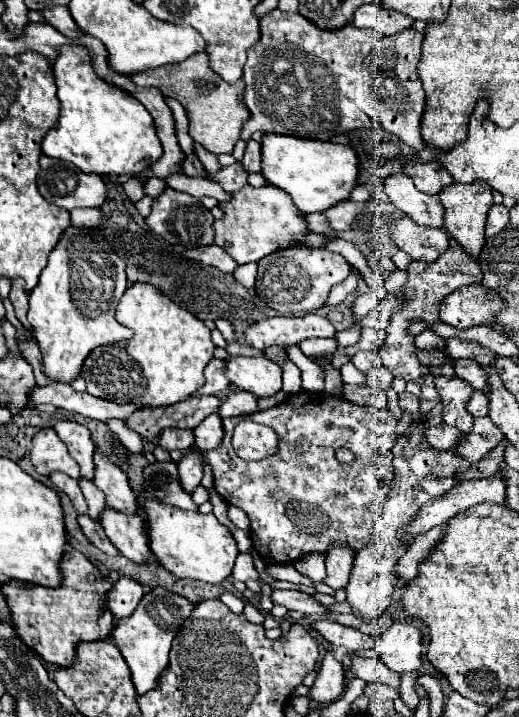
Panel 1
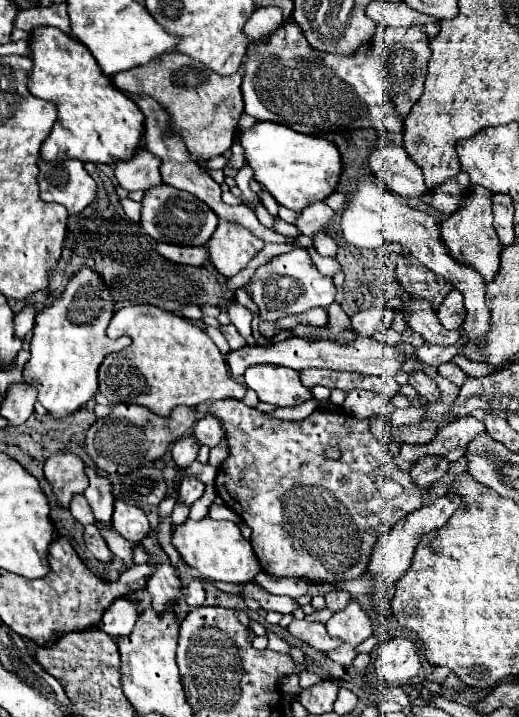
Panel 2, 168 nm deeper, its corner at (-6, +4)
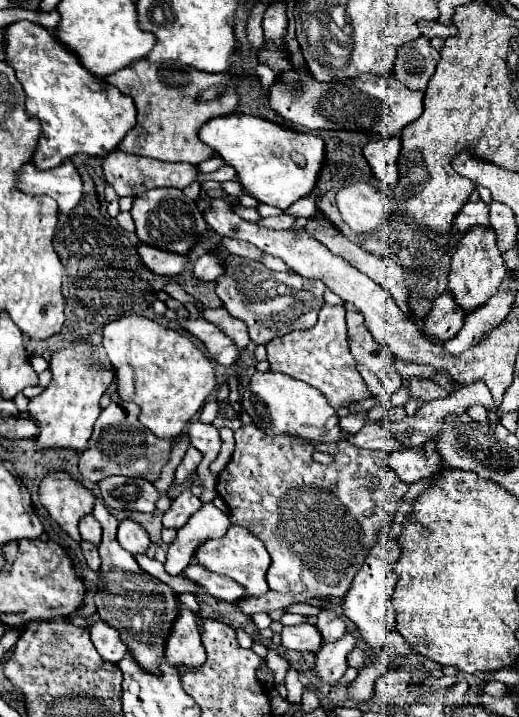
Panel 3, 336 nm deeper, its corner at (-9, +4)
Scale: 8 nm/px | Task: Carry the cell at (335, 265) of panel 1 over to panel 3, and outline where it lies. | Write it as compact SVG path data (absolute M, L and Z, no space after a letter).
M233 258L225 264L227 276L217 280L217 296L231 316L241 318L249 326L249 336L255 344L267 344L275 336L283 336L297 328L309 328L317 320L319 310L325 306L323 292L325 282L303 278L301 274L287 270L275 272L255 260Z

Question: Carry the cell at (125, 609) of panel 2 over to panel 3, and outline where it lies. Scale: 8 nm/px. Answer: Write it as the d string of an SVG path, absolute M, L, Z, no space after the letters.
M103 620L93 622L89 632L91 632L91 642L95 644L97 652L107 662L117 664L123 658L123 654L127 652L127 646L123 646L123 642L119 642L119 632L115 632L115 628L107 626L107 622L103 622Z

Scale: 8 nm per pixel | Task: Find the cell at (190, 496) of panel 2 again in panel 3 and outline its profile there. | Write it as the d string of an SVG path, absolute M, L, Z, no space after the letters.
M189 488L183 490L173 500L171 508L163 514L163 526L167 526L167 528L181 528L189 520L189 516L201 508L201 504L203 502L199 500L199 496L195 496Z

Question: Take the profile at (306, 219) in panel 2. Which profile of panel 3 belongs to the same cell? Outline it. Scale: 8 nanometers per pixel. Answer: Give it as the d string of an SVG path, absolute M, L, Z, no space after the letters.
M281 214L281 216L275 216L275 218L261 218L257 224L267 226L267 228L275 228L275 230L287 230L287 228L291 228L295 222L297 222L297 216Z

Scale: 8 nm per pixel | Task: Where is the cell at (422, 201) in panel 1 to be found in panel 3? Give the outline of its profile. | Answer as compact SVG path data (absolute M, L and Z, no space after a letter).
M397 136L369 142L363 148L363 156L367 158L374 176L387 186L395 186L399 178L399 170L397 170L399 152L401 152L401 140Z

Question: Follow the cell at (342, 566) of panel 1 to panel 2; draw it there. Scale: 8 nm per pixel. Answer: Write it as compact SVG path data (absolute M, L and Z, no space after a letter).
M336 590L336 592L326 594L326 608L332 610L334 614L336 612L342 612L348 606L348 602L350 602L350 594L346 594L342 590Z

